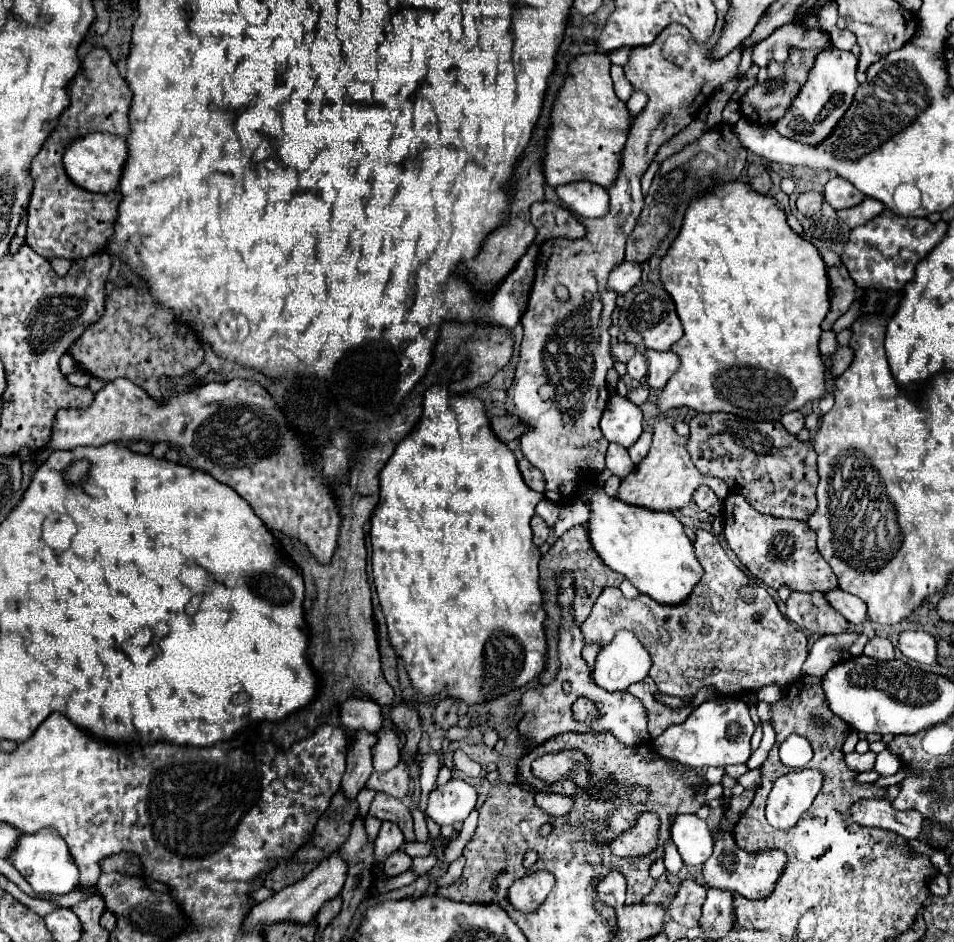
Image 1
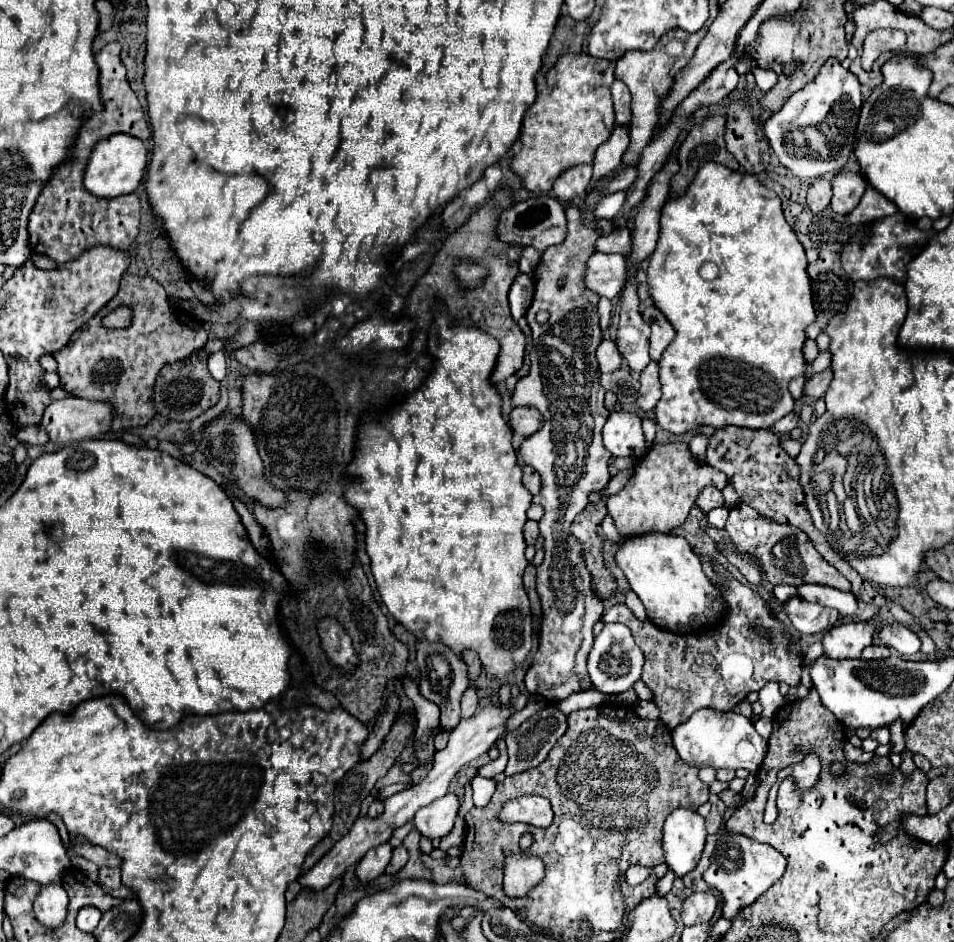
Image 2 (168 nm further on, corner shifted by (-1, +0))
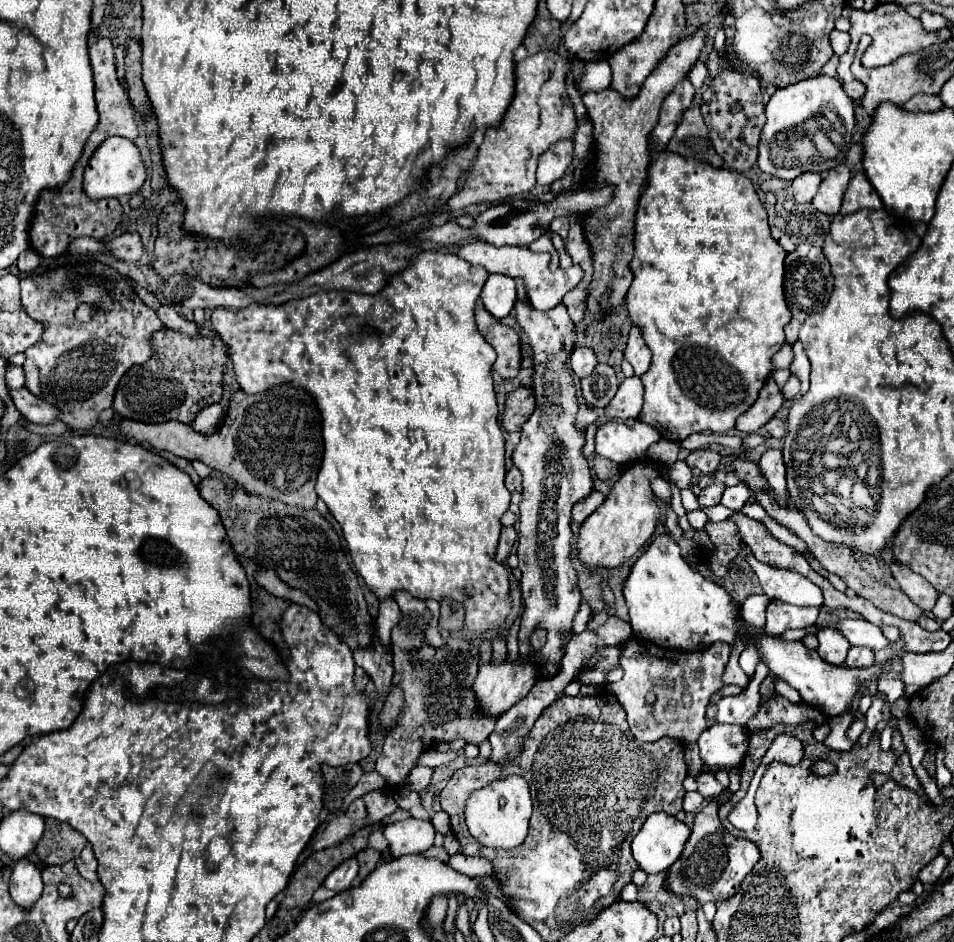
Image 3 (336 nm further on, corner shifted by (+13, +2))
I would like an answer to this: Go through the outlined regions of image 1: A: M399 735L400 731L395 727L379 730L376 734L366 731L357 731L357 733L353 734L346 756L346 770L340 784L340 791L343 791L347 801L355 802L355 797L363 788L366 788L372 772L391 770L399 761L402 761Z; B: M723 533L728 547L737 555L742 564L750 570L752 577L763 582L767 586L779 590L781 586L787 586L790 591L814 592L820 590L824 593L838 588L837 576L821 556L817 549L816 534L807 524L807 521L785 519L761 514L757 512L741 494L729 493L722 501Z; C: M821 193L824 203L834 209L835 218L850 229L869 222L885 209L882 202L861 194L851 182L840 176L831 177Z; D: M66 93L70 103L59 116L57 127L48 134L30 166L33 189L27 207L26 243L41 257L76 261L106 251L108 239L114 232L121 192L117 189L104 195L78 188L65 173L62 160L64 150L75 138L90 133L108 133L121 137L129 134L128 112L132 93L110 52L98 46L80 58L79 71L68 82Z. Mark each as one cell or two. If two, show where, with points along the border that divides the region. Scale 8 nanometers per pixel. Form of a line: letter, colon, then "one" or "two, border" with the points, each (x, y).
A: two, border (376, 734), (376, 741), (370, 750), (371, 764), (374, 770)
B: one
C: two, border (866, 197), (857, 205), (838, 209), (835, 212)
D: one

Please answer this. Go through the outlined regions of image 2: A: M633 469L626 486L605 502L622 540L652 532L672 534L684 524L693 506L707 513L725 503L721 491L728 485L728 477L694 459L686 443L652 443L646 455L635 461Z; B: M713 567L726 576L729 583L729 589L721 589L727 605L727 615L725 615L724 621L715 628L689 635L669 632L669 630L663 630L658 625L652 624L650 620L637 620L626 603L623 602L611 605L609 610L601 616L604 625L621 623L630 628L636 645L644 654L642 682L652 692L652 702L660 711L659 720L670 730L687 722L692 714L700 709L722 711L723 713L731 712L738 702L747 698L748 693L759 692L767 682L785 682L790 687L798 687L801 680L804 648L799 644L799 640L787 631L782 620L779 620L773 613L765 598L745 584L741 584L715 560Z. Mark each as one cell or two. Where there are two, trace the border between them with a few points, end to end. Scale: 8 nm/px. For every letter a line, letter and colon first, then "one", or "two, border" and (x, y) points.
A: two, border (720, 491), (712, 484), (707, 485), (698, 494), (695, 500), (696, 504)
B: one

